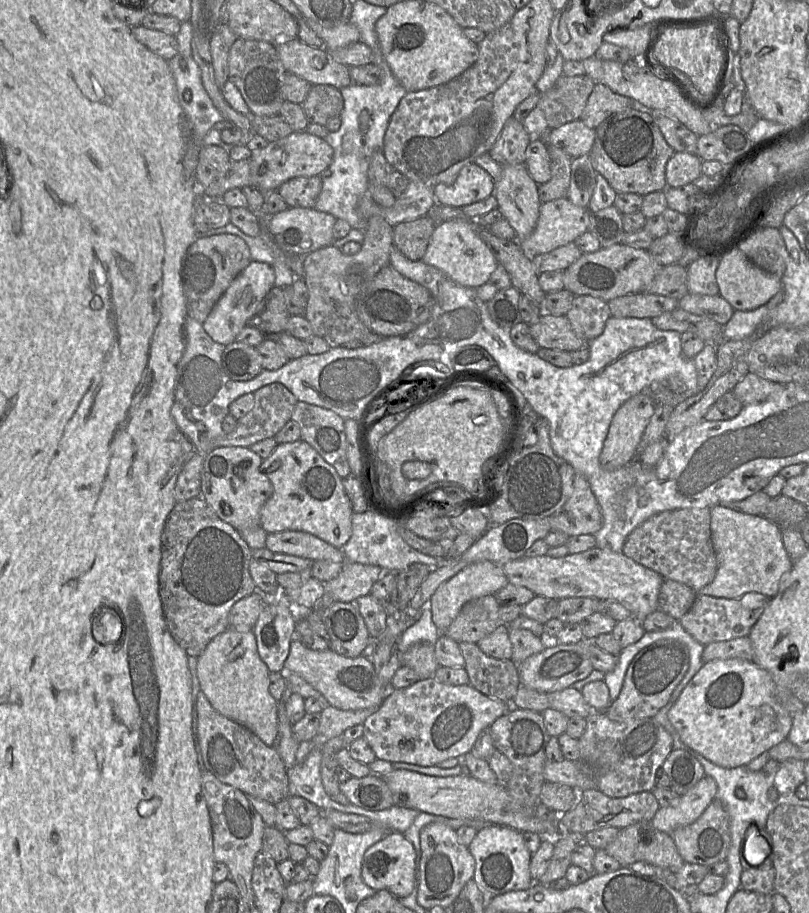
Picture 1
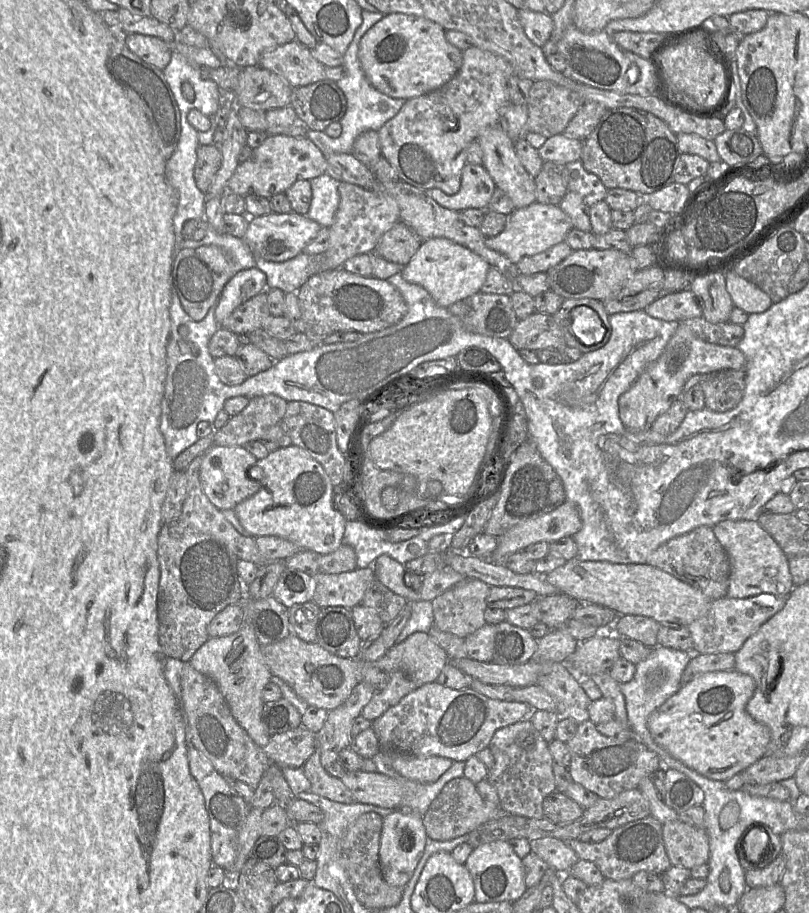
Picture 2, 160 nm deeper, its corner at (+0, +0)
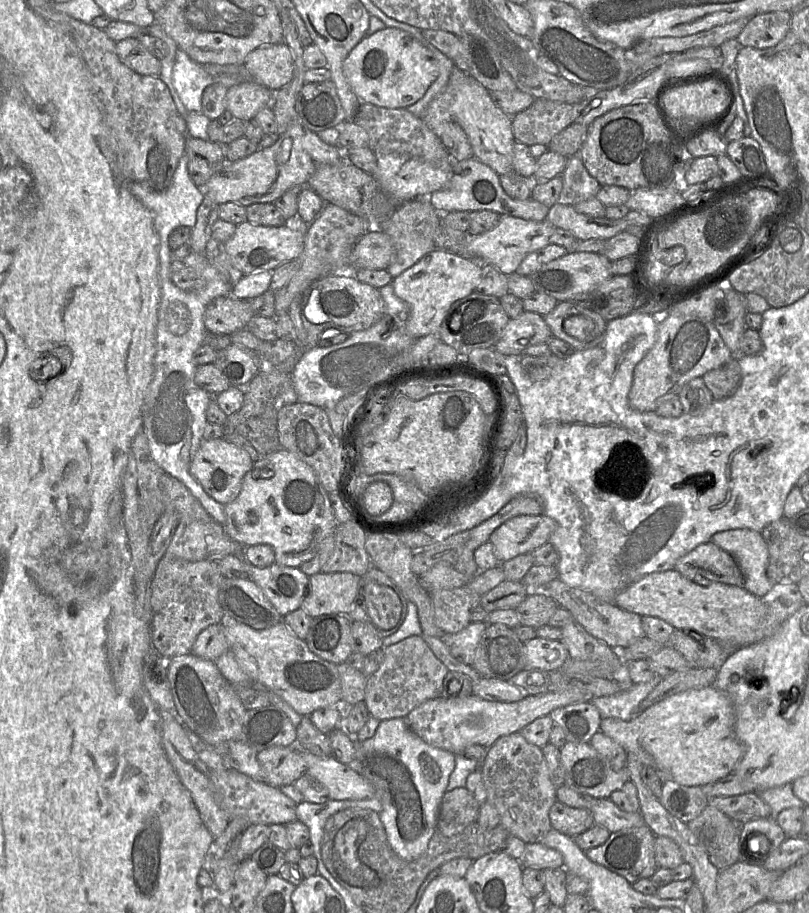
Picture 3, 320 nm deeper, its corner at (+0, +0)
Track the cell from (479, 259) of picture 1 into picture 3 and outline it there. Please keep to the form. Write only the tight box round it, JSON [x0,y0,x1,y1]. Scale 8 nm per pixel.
[393,249,482,339]

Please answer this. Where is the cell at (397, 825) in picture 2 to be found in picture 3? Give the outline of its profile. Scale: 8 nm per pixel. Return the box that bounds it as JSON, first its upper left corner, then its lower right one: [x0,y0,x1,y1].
[356,718,455,860]

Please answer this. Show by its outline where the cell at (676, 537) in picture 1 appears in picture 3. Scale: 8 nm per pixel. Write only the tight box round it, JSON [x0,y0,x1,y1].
[674,541,744,587]

